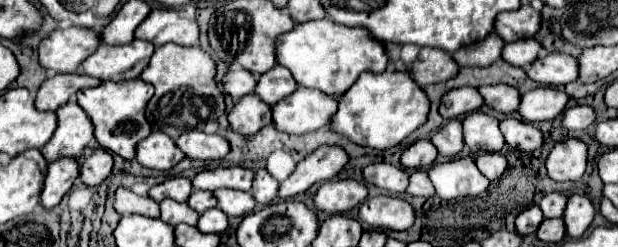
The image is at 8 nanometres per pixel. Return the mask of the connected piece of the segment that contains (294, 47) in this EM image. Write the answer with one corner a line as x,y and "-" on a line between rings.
328,18
296,24
292,32
276,40
276,52
278,64
286,66
300,86
322,90
334,98
340,98
362,72
384,72
388,62
384,42
370,36
366,28
348,28

